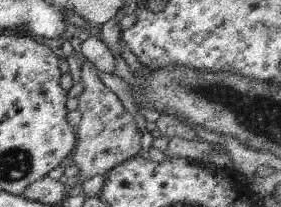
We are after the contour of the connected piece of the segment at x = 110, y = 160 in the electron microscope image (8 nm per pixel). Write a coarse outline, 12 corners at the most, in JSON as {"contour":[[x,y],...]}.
{"contour":[[89,59],[76,181],[139,153],[144,134]]}

